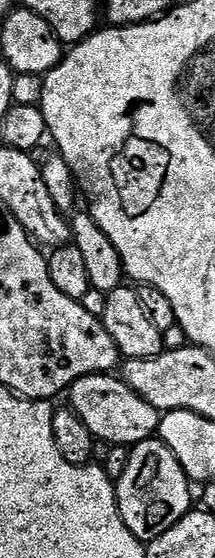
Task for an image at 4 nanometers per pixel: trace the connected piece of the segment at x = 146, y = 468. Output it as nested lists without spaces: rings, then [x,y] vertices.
[[[153,437],[135,444],[128,452],[126,473],[115,480],[116,500],[120,506],[122,521],[126,521],[126,529],[134,533],[142,541],[157,539],[170,529],[182,517],[193,510],[192,491],[188,474],[178,465],[178,457],[167,445]]]

